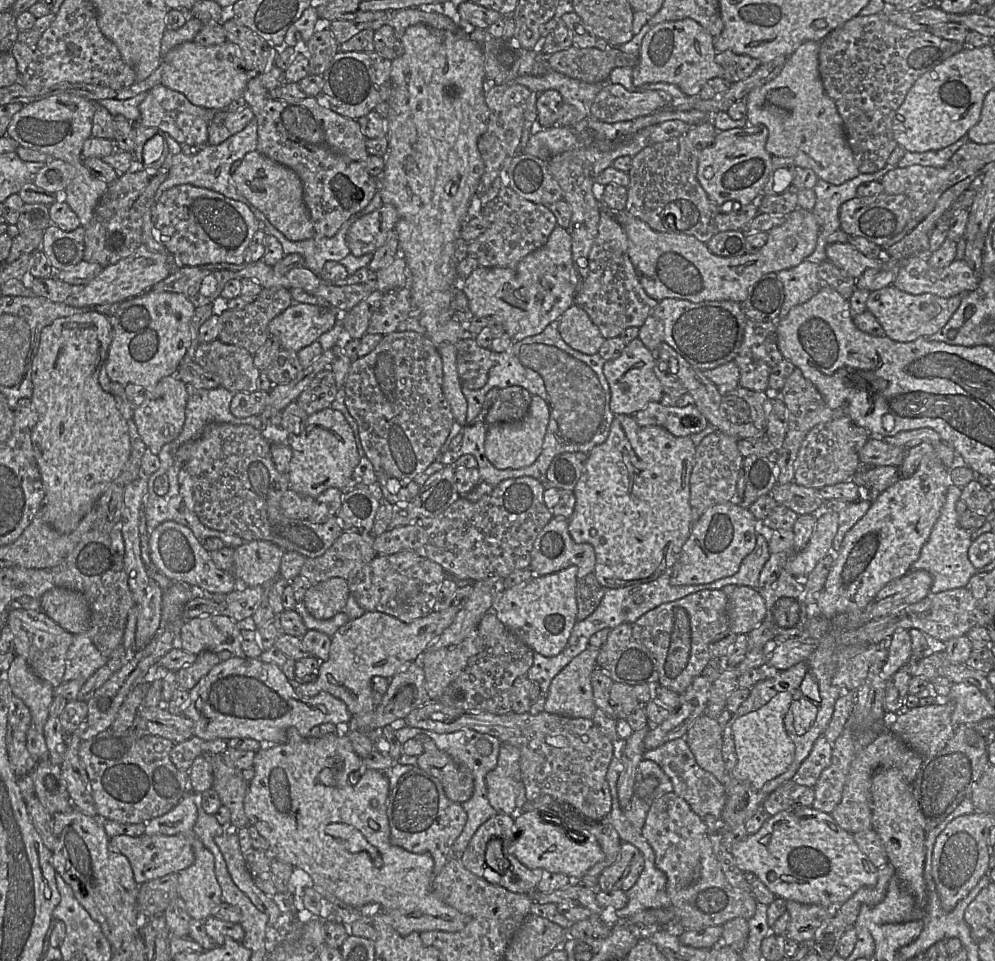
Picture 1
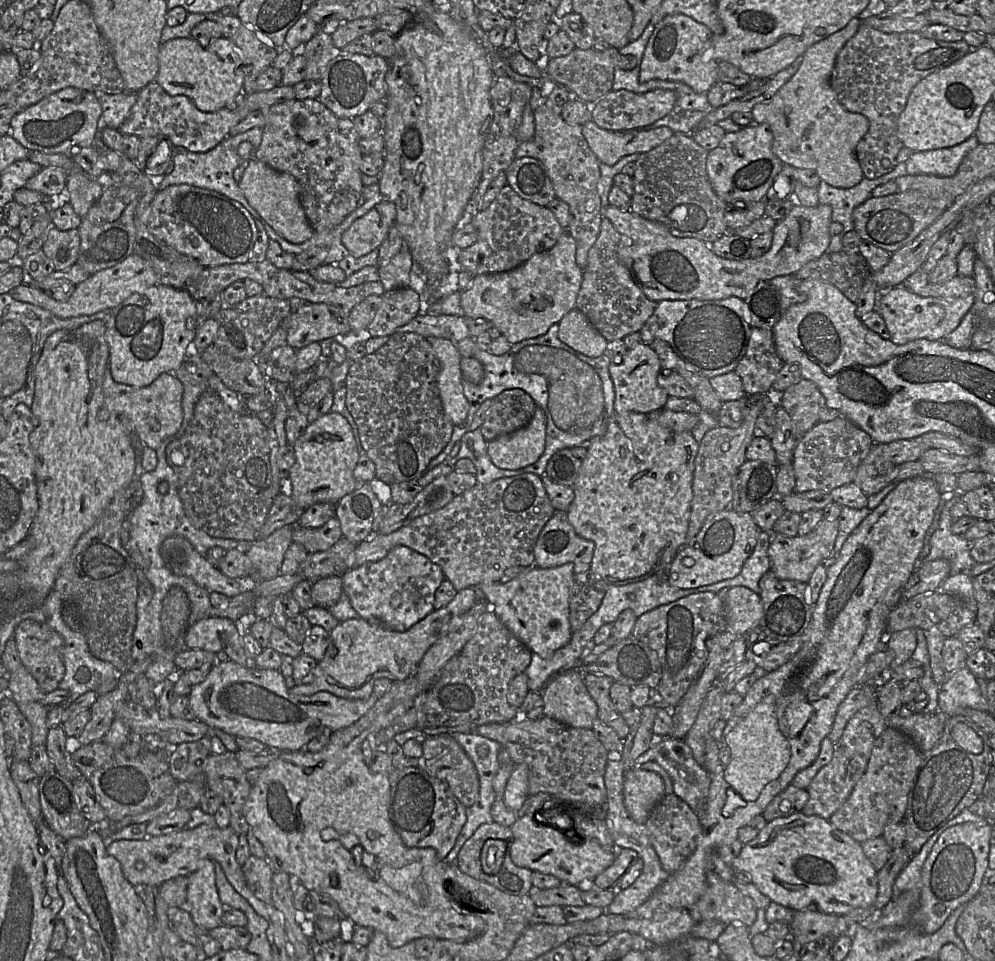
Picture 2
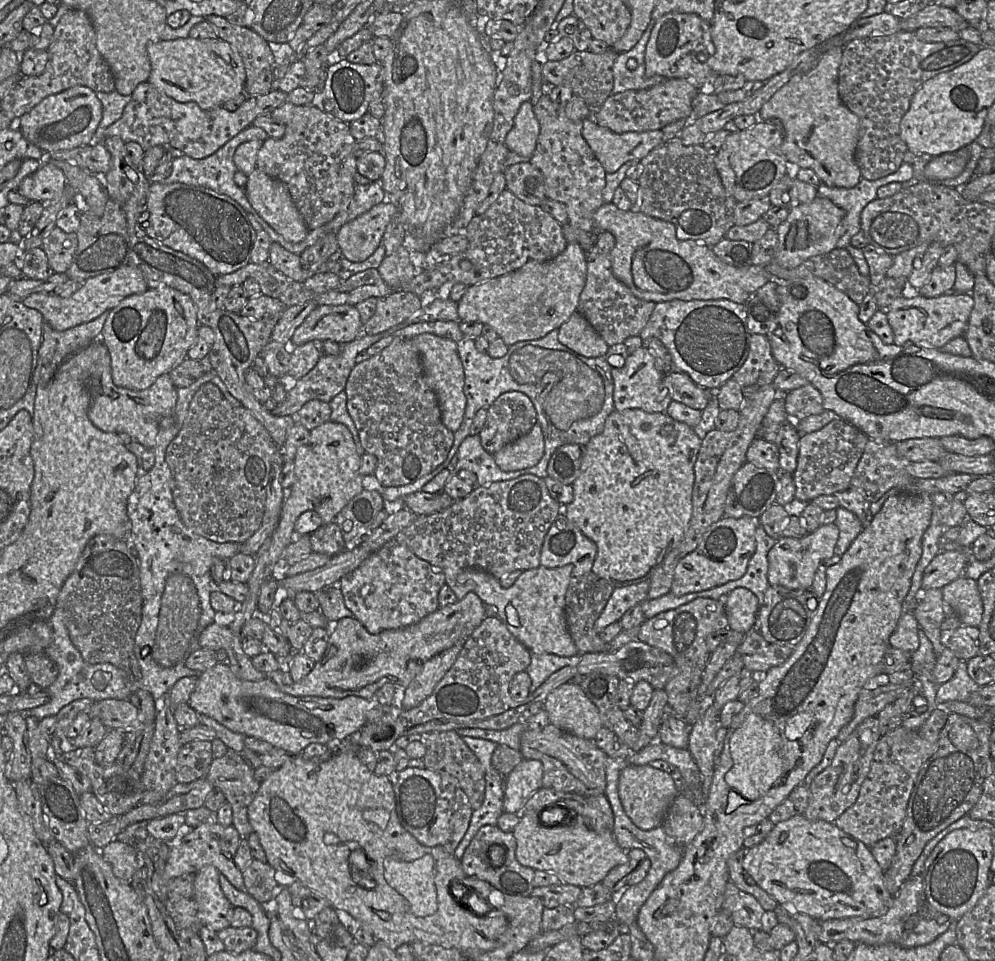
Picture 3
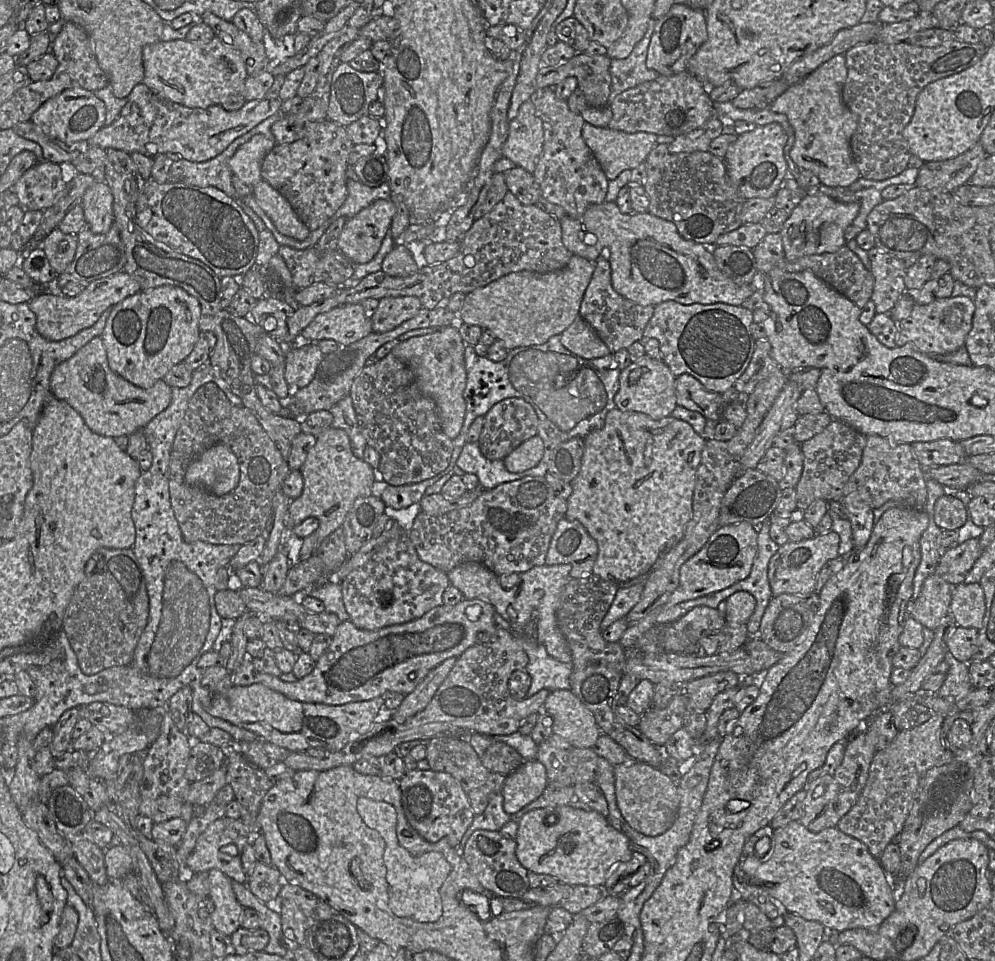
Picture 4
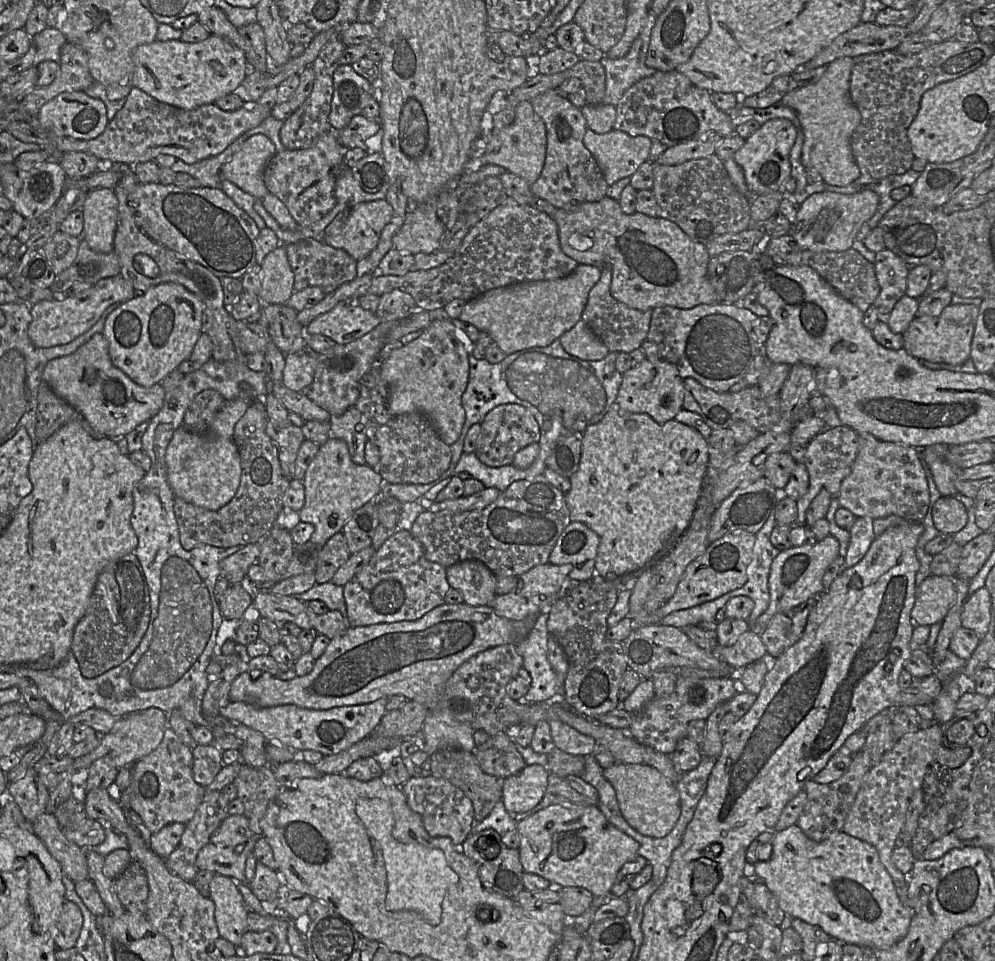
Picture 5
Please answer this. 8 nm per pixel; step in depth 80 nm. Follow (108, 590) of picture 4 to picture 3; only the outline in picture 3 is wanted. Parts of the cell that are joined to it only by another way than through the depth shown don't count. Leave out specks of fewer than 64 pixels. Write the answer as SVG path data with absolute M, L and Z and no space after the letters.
M109 534L92 537L58 595L70 639L90 664L110 663L123 670L131 682L142 678L135 656L135 636L142 620L143 598L139 561L129 542Z

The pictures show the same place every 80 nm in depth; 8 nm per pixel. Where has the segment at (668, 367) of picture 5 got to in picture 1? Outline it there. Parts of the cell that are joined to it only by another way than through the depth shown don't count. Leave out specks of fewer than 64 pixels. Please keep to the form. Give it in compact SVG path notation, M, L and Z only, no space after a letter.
M639 337L627 344L618 358L604 363L603 373L611 392L610 409L615 415L634 415L650 402L661 402L664 392L654 373L655 364L655 352L650 351Z

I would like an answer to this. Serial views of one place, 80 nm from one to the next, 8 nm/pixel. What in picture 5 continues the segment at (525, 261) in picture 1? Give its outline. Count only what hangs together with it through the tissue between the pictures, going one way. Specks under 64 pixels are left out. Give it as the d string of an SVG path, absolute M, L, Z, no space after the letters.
M579 264L563 278L520 282L494 288L465 302L458 319L475 326L480 332L487 332L506 355L546 347L582 319L589 292L600 276L600 268Z

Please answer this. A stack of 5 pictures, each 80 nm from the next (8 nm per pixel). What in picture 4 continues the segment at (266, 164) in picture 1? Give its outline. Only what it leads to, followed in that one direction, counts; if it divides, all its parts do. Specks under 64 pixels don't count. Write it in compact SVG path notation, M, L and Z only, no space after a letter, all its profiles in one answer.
M261 179L256 183L252 187L252 195L281 234L299 241L308 237L310 230L300 220L286 198L268 182Z

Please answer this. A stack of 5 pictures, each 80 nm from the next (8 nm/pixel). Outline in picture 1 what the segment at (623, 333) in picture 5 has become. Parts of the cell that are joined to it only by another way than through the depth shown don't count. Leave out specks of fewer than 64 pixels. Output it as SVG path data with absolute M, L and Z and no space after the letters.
M601 202L601 213L600 213L598 236L596 237L596 239L593 243L593 246L591 248L590 254L589 254L589 275L588 275L586 281L584 282L582 288L576 294L575 299L574 299L574 304L581 307L589 315L589 317L591 318L593 323L599 328L599 331L602 334L602 336L605 339L609 339L609 338L614 338L614 337L620 336L621 333L629 327L640 328L644 324L644 322L647 319L647 317L649 316L649 314L656 308L656 306L658 305L659 302L657 300L655 300L654 298L650 297L644 290L642 284L640 283L640 280L637 276L635 268L634 268L632 261L628 254L628 237L627 237L625 230L616 221L614 214L613 214L614 212L611 212L606 209L603 210L603 206L604 206L604 204Z

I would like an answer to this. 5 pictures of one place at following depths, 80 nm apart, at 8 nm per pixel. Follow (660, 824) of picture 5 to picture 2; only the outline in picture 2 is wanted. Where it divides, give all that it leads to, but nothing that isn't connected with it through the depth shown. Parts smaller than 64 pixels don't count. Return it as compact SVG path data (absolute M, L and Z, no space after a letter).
M639 767L625 771L624 805L629 816L637 823L645 824L653 808L665 794L663 779L656 772Z

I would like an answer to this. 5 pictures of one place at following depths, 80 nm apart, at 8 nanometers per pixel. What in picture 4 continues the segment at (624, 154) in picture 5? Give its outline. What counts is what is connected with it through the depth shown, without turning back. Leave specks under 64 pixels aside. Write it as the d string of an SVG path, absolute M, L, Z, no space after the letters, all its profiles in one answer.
M587 122L583 126L582 137L608 180L614 180L622 171L645 163L651 150L658 145L658 135L653 133L626 133Z

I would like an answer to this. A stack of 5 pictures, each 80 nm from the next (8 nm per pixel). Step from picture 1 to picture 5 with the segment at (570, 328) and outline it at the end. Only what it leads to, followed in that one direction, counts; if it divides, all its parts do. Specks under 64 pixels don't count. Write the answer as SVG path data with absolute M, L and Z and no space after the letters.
M582 319L559 340L567 353L585 361L602 360L610 352Z

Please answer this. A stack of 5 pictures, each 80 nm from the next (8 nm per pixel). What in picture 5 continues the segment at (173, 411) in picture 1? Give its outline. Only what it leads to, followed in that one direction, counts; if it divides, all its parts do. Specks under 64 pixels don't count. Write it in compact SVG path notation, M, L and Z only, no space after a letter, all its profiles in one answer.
M103 333L95 334L74 353L50 360L44 368L43 380L61 399L80 412L96 432L109 438L125 437L139 424L152 419L163 407L166 394L161 383L143 387L117 368L111 361L109 343Z

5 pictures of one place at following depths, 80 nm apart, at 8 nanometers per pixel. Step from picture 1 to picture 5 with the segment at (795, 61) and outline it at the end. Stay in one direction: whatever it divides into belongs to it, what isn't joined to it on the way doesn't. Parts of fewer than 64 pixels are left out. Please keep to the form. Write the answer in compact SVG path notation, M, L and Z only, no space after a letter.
M851 57L838 58L826 66L818 82L787 93L781 104L791 108L804 132L801 162L806 169L815 169L831 186L847 186L861 176L851 149L851 137L862 117L850 95L850 79L854 65Z

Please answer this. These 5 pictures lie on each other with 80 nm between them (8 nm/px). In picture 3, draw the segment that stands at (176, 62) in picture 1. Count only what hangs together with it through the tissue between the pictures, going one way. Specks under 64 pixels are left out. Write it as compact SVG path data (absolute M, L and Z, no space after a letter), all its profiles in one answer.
M220 38L160 40L147 47L151 64L148 82L177 102L195 102L202 110L222 107L244 93L246 72L240 54Z

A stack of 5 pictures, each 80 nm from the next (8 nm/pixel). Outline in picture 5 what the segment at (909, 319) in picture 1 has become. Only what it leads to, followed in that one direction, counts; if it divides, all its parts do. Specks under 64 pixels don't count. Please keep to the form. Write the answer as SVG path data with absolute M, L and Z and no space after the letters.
M950 304L939 316L917 316L902 334L903 348L918 360L959 365L970 359L979 309L973 304Z

